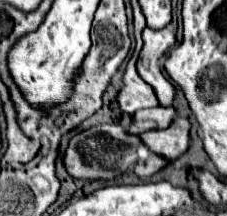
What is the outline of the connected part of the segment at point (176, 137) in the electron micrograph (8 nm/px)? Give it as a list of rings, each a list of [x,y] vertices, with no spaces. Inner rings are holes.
[[[175,117],[167,129],[147,131],[139,135],[151,153],[157,153],[169,161],[181,157],[189,147],[189,119]]]

